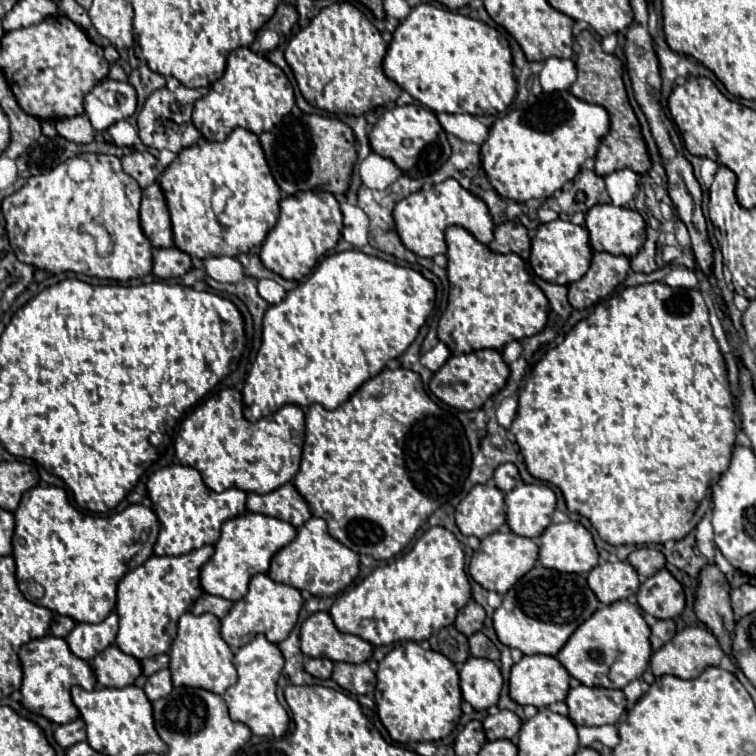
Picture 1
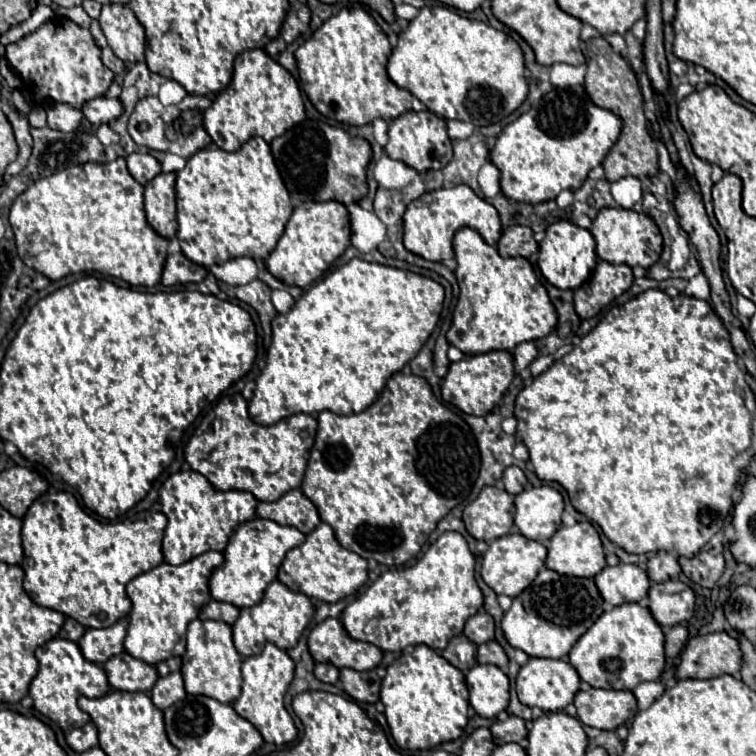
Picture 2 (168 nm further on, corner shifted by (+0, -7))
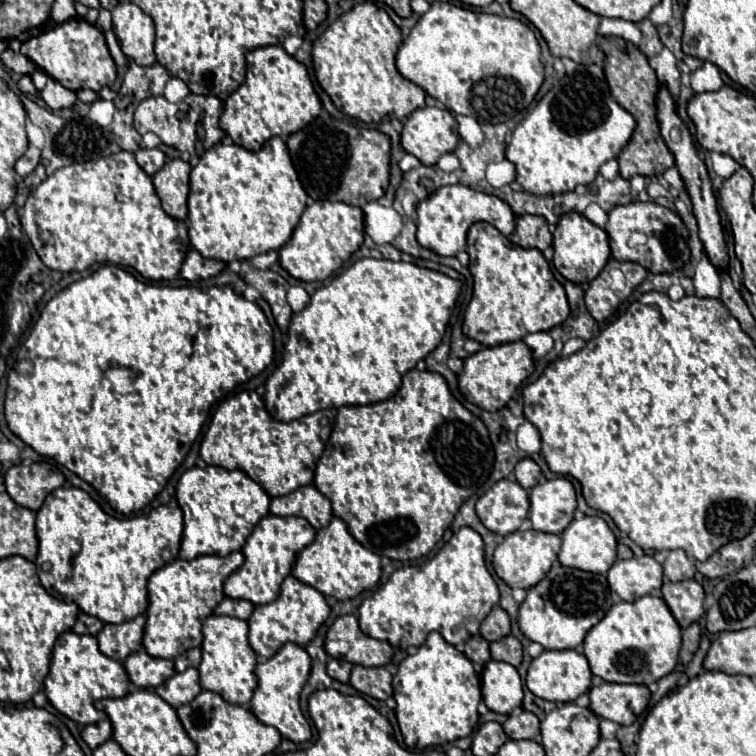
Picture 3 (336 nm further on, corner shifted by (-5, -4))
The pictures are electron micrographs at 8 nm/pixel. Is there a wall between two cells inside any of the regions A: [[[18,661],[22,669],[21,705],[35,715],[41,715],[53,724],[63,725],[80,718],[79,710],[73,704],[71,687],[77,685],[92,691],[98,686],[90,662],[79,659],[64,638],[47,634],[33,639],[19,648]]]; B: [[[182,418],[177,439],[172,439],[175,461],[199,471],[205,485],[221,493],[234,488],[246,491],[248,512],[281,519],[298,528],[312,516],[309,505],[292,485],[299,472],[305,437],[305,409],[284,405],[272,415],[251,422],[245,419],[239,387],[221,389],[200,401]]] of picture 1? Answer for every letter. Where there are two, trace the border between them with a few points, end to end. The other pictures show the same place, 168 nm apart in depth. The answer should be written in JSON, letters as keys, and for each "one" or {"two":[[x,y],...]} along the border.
{"A":"one","B":{"two":[[291,482],[285,482],[268,492],[247,493]]}}

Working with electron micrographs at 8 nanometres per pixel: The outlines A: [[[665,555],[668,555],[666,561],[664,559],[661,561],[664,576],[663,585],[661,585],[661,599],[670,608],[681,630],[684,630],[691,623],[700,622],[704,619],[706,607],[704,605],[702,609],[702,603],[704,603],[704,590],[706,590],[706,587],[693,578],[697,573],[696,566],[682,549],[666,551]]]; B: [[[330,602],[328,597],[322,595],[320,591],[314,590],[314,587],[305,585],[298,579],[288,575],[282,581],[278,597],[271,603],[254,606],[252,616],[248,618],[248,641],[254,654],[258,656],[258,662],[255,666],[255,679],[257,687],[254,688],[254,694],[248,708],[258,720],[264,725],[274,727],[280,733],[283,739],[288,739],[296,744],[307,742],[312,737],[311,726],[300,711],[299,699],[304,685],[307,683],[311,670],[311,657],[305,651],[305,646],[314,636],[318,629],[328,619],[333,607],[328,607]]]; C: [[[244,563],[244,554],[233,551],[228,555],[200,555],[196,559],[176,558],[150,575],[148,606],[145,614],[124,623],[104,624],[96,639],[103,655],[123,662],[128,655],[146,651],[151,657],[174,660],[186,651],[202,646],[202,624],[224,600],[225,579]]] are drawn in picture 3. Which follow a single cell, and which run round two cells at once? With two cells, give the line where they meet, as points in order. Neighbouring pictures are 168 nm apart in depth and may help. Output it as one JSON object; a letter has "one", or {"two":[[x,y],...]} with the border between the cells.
{"A":{"two":[[664,578],[667,577],[673,581],[692,578]]},"B":{"two":[[304,648],[294,642],[285,642],[268,658],[258,660]]},"C":{"two":[[145,614],[142,630],[143,649]]}}

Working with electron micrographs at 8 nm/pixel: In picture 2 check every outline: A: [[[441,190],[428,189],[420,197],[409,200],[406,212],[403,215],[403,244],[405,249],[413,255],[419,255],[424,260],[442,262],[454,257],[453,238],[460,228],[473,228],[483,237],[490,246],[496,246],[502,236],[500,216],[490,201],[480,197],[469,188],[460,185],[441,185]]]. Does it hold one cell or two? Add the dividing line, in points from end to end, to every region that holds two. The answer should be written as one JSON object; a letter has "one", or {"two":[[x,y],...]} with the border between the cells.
{"A":"one"}

